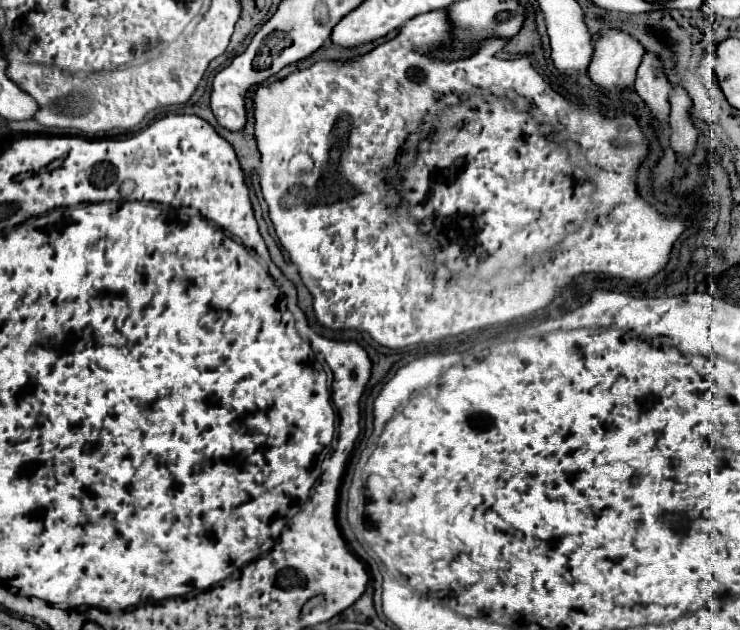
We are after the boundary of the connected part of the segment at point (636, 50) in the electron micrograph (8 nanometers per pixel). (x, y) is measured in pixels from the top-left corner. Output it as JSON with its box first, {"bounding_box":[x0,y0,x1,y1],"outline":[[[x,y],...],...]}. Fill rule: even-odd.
{"bounding_box":[588,30,644,94],"outline":[[[608,30],[594,44],[594,58],[588,66],[588,76],[606,94],[632,88],[636,68],[644,56],[642,46],[628,34]]]}

